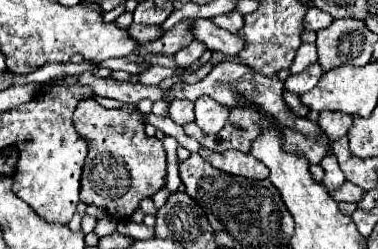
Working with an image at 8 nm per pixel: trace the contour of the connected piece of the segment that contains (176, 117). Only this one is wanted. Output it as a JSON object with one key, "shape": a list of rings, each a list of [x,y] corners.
{"shape":[[[175,99],[169,103],[169,117],[177,123],[177,125],[187,125],[195,121],[193,115],[193,101],[187,99]]]}

